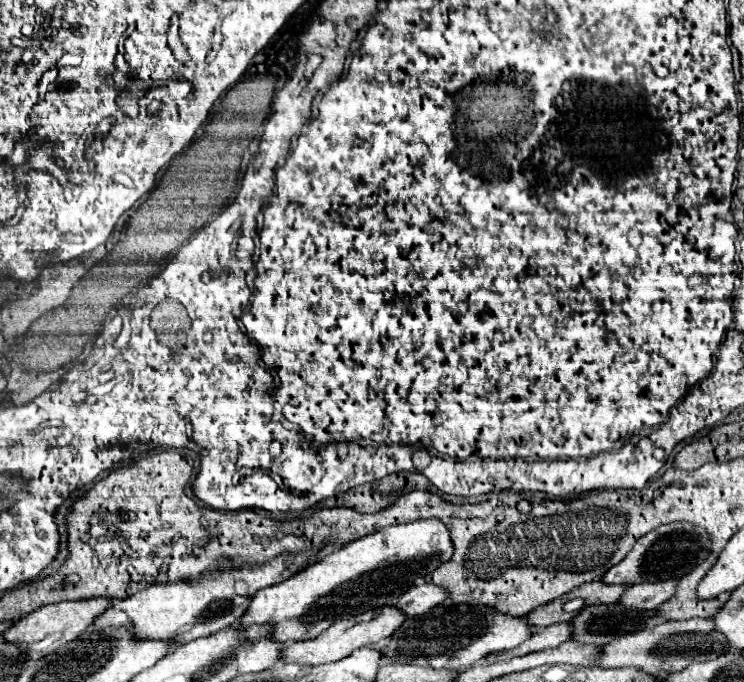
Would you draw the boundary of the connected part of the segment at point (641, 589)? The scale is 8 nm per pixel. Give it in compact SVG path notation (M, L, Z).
M668 579L666 583L642 583L642 585L632 585L628 591L622 593L618 605L626 609L656 609L660 603L670 599L676 591L676 581Z

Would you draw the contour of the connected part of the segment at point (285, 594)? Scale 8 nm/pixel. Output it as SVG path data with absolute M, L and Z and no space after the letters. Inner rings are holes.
M420 519L386 527L384 531L376 531L374 535L352 541L312 561L310 567L290 579L258 591L240 617L238 629L244 631L252 625L270 625L272 641L284 645L314 639L338 619L350 619L364 611L396 603L398 595L450 557L450 533L438 519Z

